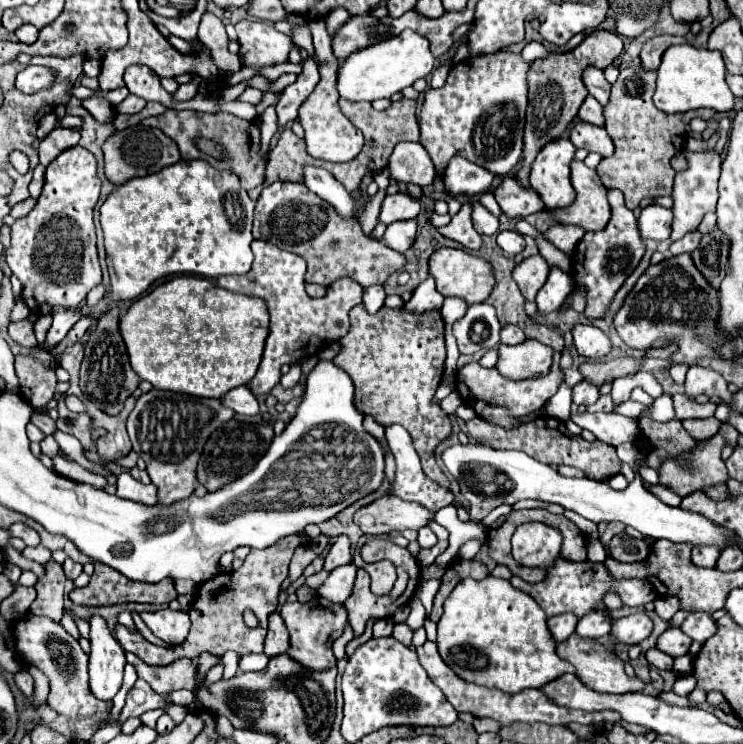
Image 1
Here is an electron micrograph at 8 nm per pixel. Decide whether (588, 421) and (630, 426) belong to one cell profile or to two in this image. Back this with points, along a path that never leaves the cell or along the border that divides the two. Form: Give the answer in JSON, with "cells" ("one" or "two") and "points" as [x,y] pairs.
{"cells":"one","points":[[601,426]]}

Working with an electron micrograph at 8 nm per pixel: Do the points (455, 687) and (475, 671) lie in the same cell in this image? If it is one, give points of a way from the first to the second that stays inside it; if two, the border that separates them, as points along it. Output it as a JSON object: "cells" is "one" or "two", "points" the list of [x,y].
{"cells":"two","points":[[436,643],[442,660],[466,682],[485,686],[486,688],[498,689],[511,695],[520,693],[524,689],[543,689]]}

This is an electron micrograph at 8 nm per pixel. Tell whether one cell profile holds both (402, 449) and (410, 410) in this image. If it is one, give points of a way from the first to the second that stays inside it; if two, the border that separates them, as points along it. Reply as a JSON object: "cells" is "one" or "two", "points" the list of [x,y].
{"cells":"two","points":[[385,427],[400,425],[407,430],[407,433],[412,437],[414,448],[420,457],[424,474],[442,487]]}

